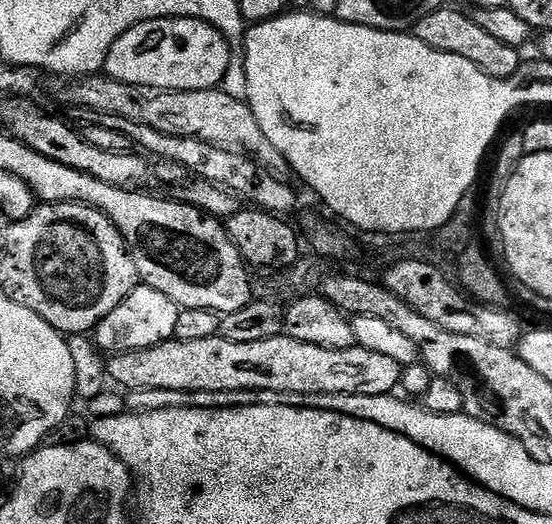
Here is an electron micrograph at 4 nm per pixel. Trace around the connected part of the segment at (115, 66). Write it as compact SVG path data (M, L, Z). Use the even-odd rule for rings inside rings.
M157 18L138 22L106 55L109 77L157 90L212 90L221 87L232 57L231 43L199 18Z

